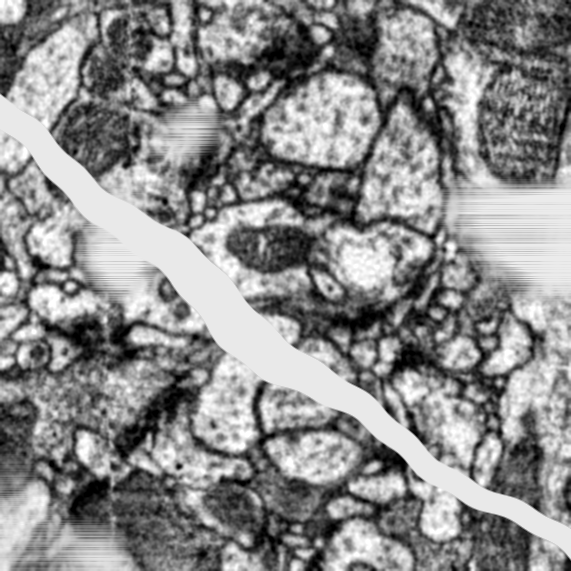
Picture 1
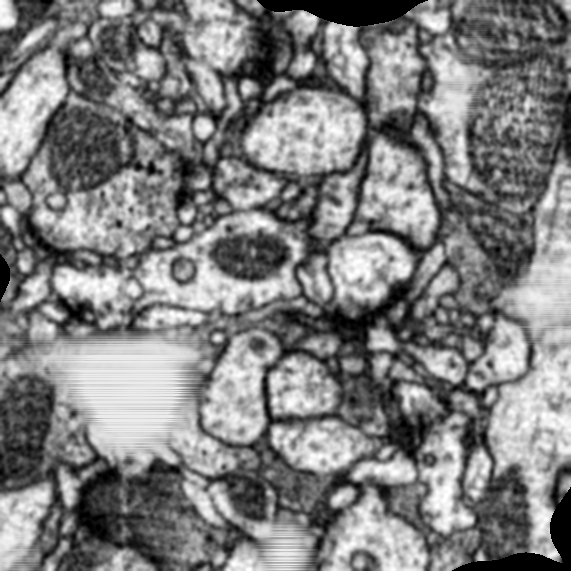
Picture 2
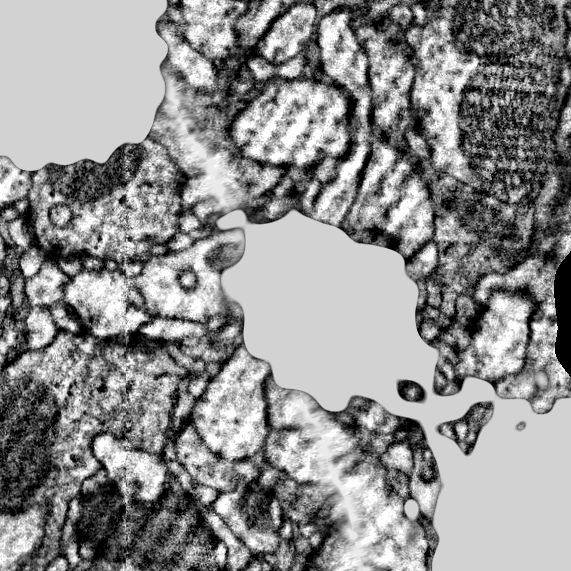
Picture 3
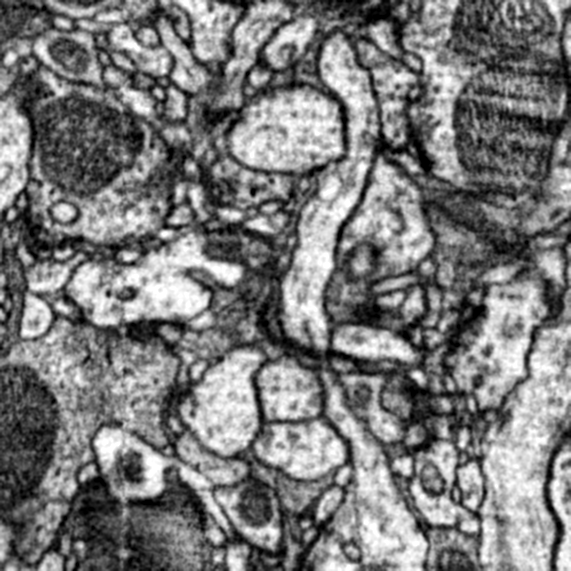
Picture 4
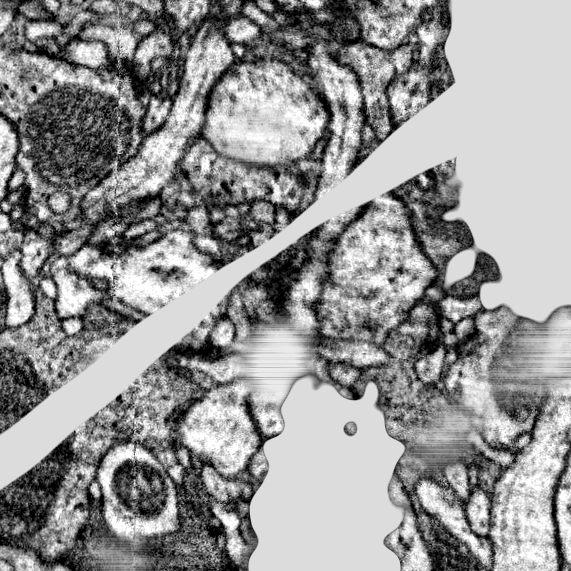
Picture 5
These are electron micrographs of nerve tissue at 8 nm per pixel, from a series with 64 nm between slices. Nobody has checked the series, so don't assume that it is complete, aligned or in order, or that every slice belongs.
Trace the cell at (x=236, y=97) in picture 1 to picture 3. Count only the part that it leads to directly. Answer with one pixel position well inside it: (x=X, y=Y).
(x=201, y=74)

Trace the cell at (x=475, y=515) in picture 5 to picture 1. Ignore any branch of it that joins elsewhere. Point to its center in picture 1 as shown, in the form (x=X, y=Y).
(x=489, y=454)

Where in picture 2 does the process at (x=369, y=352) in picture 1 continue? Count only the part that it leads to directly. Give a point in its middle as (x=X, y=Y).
(x=354, y=364)

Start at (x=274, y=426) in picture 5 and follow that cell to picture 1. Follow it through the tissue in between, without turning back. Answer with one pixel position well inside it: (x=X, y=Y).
(x=297, y=399)

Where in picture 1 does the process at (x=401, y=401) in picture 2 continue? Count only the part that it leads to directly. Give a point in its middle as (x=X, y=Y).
(x=440, y=416)

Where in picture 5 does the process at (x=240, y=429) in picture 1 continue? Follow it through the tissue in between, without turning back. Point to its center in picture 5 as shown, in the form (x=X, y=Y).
(x=218, y=428)

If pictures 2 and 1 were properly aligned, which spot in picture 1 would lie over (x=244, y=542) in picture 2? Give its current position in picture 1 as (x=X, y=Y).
(x=235, y=554)

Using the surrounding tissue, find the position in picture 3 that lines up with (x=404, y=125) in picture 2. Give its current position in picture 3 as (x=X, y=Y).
(x=401, y=117)

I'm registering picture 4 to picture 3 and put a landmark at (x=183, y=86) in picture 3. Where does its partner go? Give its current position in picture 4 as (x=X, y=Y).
(x=190, y=93)

